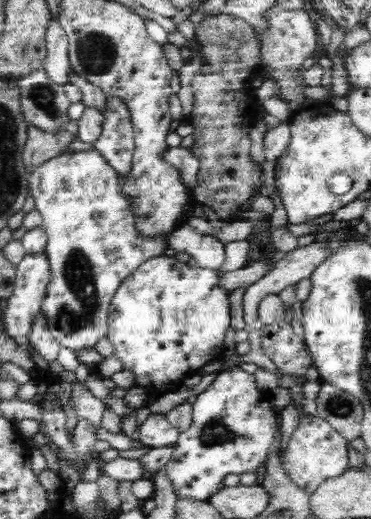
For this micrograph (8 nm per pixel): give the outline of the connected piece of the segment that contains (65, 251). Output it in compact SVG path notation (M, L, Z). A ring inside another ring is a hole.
M97 149L67 152L50 158L30 172L29 180L29 196L33 198L34 210L42 217L42 228L48 237L46 258L50 280L41 305L48 333L61 347L70 348L77 355L83 349L96 350L97 343L109 336L110 302L118 286L143 262L164 255L167 249L165 235L145 238L137 231L133 202L121 191L115 169Z

